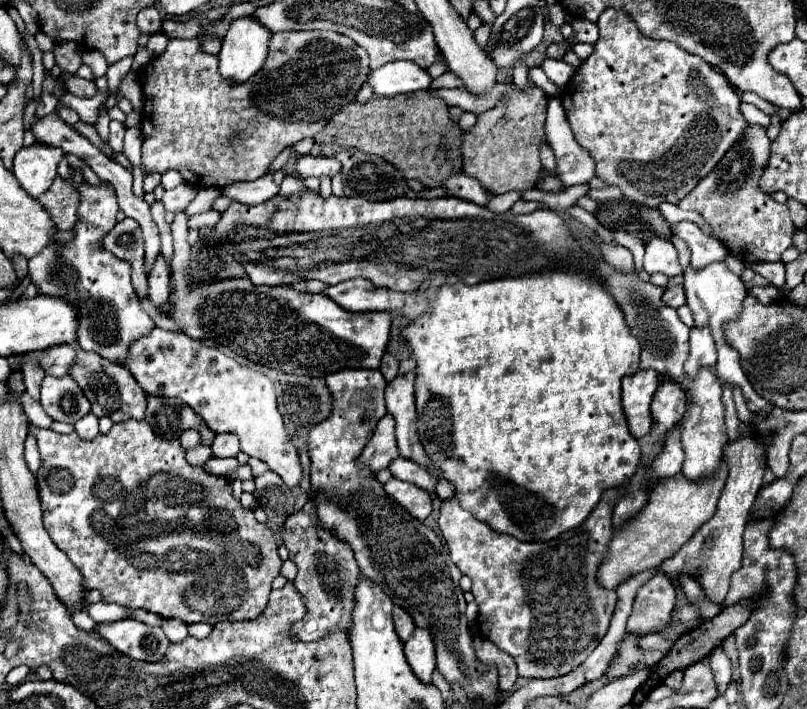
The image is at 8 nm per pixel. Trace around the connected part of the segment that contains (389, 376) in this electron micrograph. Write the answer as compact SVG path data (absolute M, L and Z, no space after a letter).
M387 353L385 359L383 359L383 363L381 363L381 367L379 367L379 371L383 373L383 377L387 381L393 381L397 377L397 371L399 371L399 361L391 353Z

